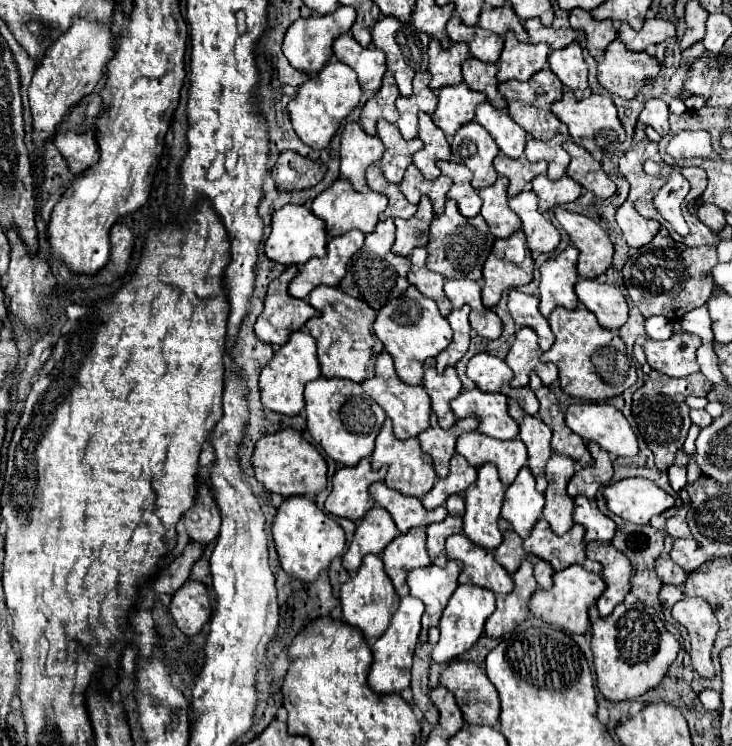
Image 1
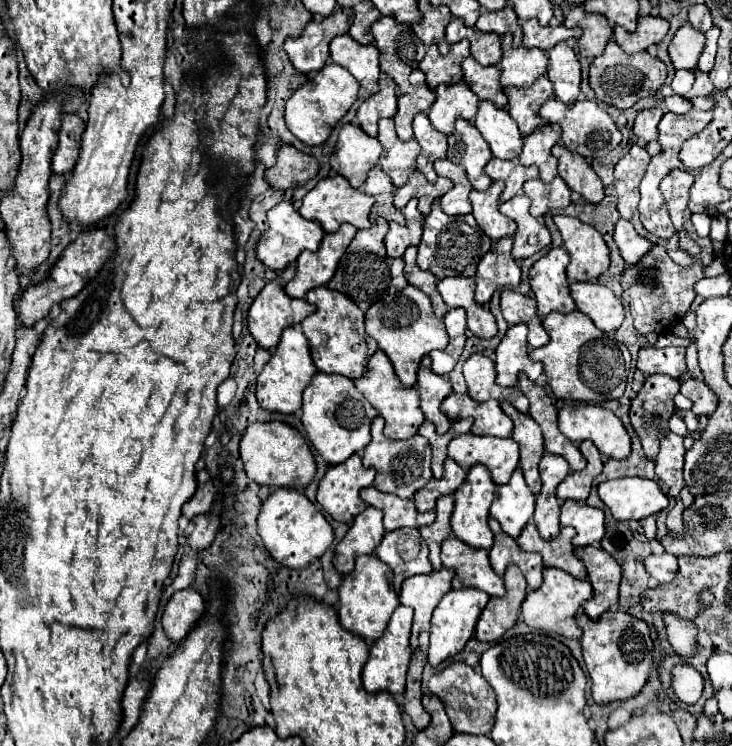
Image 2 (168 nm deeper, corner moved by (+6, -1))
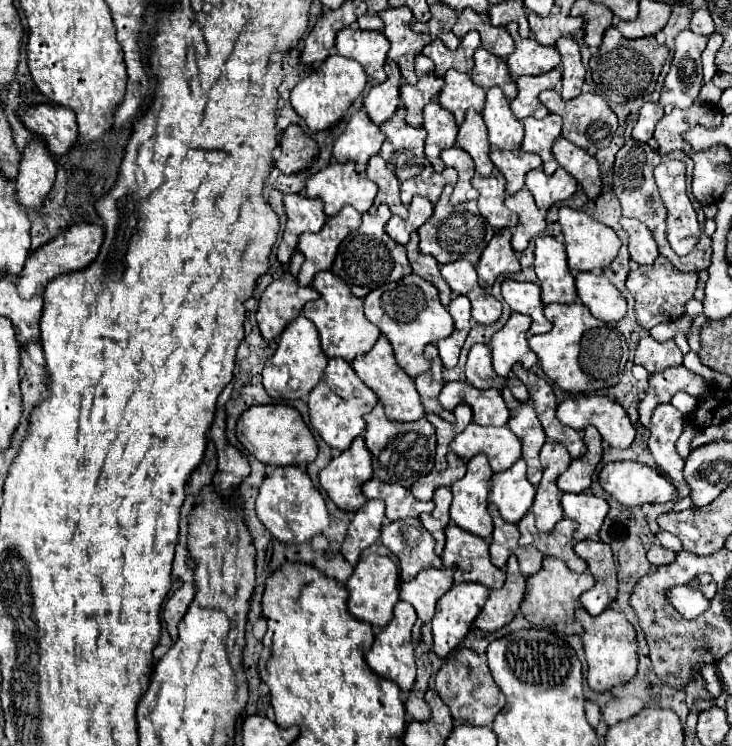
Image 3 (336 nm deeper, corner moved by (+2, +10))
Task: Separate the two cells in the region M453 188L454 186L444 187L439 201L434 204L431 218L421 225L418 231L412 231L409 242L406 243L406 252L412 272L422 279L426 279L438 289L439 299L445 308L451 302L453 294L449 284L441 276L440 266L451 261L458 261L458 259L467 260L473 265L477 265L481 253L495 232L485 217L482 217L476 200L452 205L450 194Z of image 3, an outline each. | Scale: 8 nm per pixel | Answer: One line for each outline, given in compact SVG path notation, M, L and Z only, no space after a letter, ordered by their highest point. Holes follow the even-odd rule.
M454 186L444 187L439 201L434 204L433 215L419 227L419 250L421 253L431 255L439 262L440 266L451 261L458 261L458 259L467 260L473 265L477 265L481 253L491 241L495 231L485 217L482 217L476 200L452 205L450 194L453 188Z
M412 231L409 242L406 243L406 252L410 267L415 275L426 279L438 289L441 304L447 308L453 298L452 290L445 278L441 276L440 264L431 255L421 253L419 250L420 238L418 231Z

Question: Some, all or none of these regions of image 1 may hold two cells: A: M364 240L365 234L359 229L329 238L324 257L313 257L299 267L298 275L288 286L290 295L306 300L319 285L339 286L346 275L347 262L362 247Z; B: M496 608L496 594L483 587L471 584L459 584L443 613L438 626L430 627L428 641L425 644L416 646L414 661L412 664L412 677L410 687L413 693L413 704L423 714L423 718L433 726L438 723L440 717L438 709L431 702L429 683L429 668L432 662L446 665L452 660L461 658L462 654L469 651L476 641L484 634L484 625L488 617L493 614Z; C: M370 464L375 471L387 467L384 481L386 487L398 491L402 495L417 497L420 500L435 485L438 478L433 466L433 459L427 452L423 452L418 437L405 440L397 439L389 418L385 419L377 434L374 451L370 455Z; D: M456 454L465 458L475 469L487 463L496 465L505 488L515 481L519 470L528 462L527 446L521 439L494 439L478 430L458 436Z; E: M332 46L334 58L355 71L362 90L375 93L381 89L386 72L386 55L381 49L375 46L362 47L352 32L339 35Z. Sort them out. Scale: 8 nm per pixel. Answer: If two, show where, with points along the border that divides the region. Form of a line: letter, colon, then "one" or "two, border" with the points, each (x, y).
A: one
B: two, border (438, 626), (439, 637), (431, 652), (432, 661)
C: one
D: one
E: one

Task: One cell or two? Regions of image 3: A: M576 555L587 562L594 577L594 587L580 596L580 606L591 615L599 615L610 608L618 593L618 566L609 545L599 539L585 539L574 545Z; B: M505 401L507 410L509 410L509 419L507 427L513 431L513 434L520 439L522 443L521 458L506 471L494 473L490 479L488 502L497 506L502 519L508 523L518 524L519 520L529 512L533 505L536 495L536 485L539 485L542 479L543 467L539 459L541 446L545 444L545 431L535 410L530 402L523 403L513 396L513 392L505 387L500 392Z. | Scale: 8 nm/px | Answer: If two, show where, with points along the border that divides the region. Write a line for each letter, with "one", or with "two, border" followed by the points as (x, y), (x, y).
A: one
B: two, border (521, 458), (526, 464), (526, 478), (535, 486)

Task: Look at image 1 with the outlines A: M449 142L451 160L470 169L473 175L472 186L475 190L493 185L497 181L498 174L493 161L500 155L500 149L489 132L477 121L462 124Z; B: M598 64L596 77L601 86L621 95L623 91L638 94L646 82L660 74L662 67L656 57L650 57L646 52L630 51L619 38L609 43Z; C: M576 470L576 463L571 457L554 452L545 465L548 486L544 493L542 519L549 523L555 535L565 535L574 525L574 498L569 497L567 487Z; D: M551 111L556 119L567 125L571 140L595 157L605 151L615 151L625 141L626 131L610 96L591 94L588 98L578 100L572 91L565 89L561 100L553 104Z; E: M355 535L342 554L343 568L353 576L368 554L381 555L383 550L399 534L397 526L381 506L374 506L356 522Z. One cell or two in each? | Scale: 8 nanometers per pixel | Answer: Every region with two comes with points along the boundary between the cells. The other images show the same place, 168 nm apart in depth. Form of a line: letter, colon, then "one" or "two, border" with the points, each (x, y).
A: one
B: one
C: one
D: one
E: one

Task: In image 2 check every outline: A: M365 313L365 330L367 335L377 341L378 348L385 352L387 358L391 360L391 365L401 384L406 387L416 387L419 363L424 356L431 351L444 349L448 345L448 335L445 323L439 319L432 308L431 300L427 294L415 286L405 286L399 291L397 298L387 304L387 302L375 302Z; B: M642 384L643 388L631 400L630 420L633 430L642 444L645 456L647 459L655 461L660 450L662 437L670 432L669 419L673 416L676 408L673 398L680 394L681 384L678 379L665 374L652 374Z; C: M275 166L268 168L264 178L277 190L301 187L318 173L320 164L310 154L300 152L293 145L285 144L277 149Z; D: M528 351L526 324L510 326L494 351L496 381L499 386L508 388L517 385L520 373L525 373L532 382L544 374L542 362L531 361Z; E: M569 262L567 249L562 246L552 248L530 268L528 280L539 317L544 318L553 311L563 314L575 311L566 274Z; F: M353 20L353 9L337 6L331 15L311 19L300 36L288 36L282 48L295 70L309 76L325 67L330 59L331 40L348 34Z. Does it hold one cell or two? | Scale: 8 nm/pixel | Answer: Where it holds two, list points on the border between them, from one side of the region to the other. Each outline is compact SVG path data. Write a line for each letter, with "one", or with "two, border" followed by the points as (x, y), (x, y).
A: one
B: one
C: one
D: one
E: one
F: one

